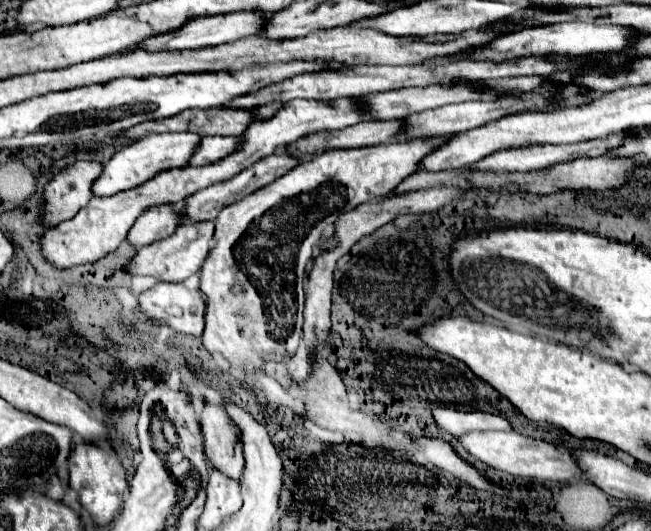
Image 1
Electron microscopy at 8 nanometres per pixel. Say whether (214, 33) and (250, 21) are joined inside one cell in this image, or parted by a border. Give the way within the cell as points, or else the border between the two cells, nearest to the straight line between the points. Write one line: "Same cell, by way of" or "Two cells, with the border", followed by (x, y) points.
Same cell, by way of (230, 22)

